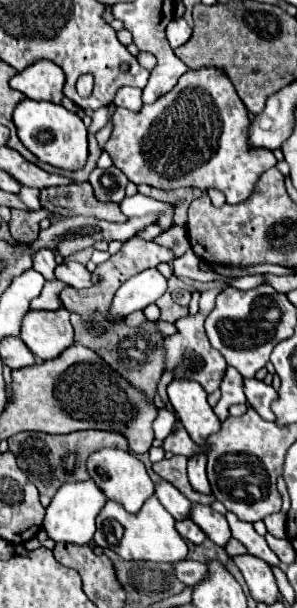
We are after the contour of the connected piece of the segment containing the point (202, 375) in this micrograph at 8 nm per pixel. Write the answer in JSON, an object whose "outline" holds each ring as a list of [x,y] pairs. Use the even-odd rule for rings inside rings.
{"outline":[[[216,285],[208,291],[202,291],[200,293],[200,309],[194,317],[182,317],[176,321],[176,327],[178,327],[178,333],[172,335],[172,337],[166,337],[164,341],[164,349],[166,349],[166,369],[172,369],[176,373],[176,377],[188,377],[188,379],[194,379],[198,381],[206,393],[214,393],[222,379],[224,379],[224,373],[226,373],[226,361],[224,357],[210,345],[208,337],[206,337],[206,331],[204,331],[204,319],[208,317],[210,309],[214,307],[214,301],[218,297],[218,293],[222,291],[224,287]]]}

